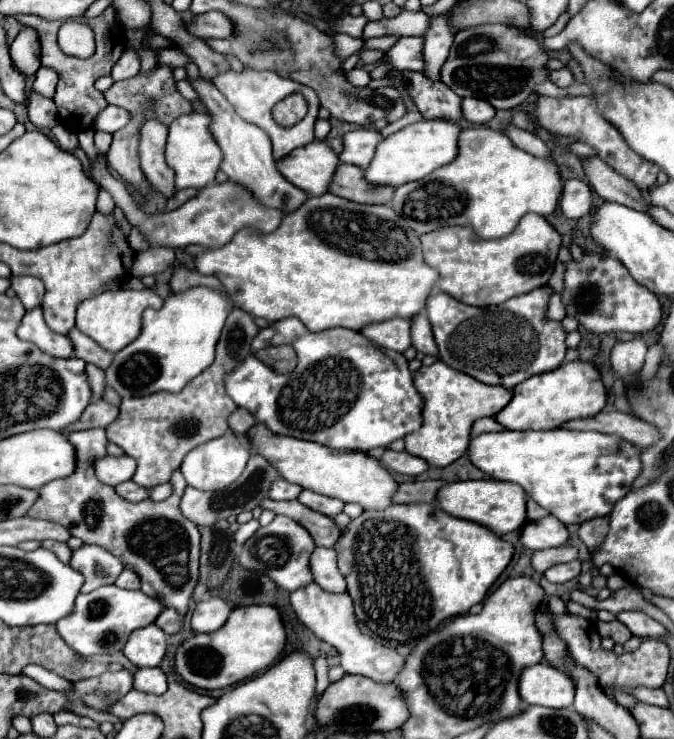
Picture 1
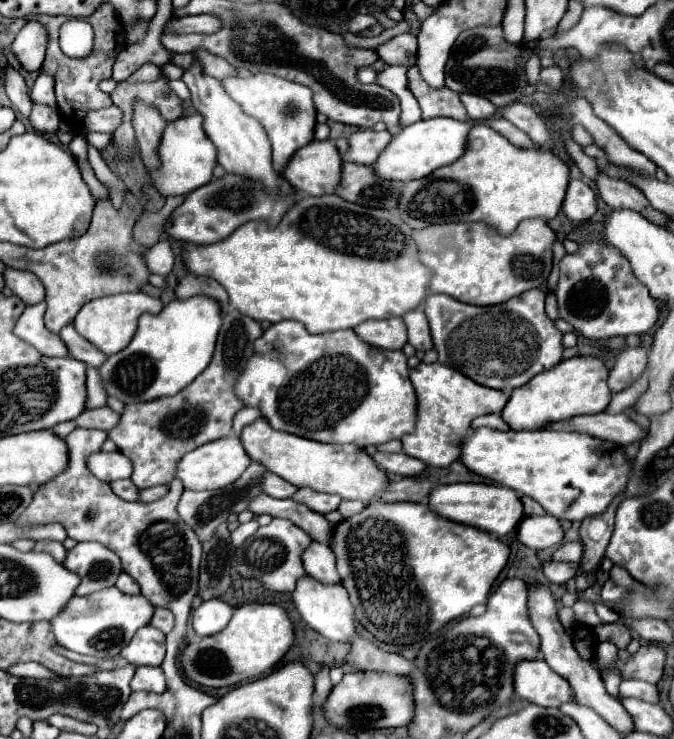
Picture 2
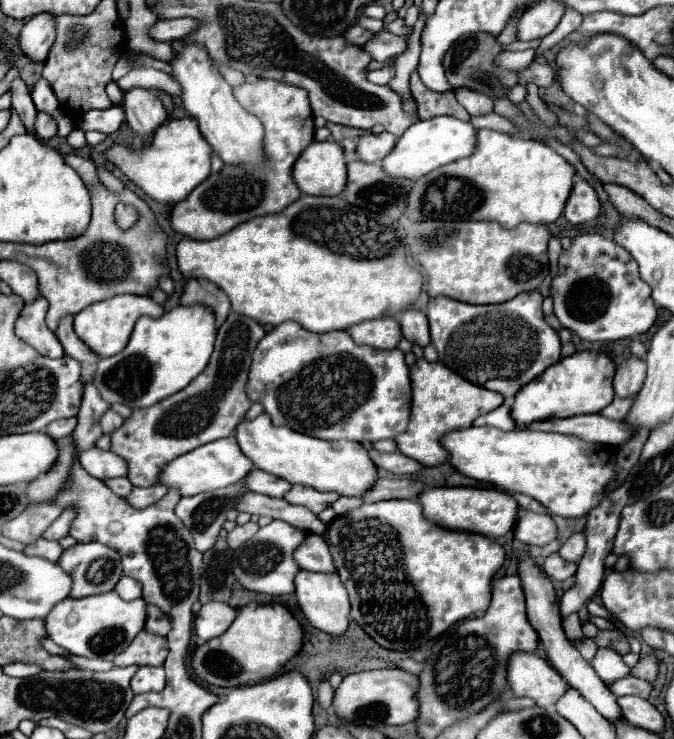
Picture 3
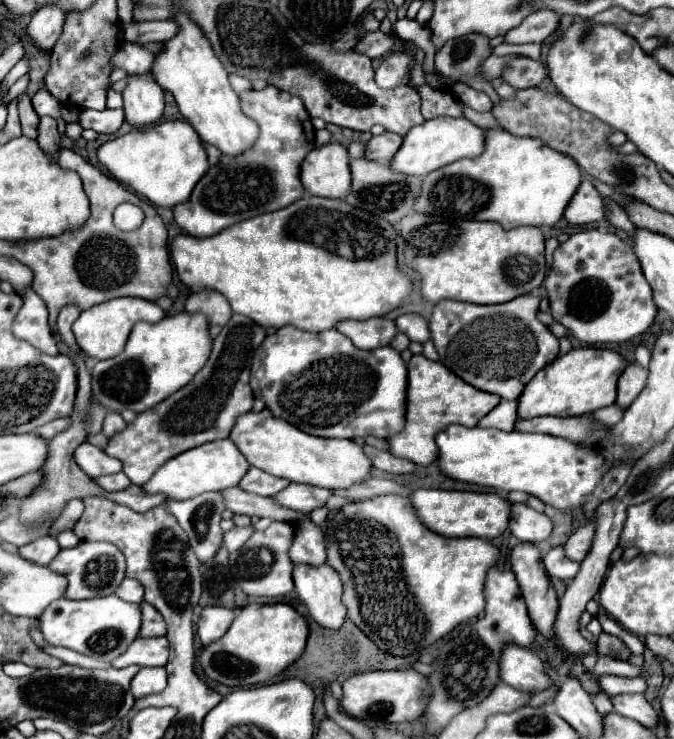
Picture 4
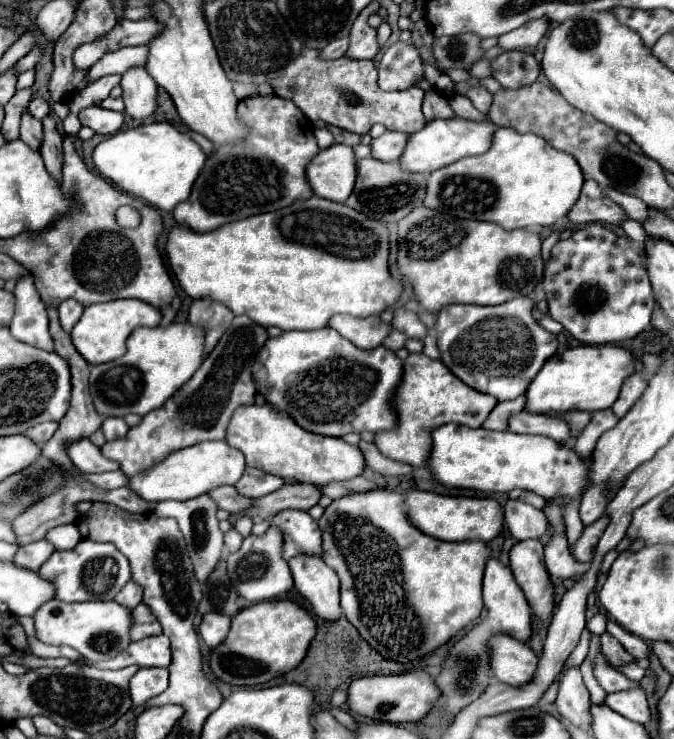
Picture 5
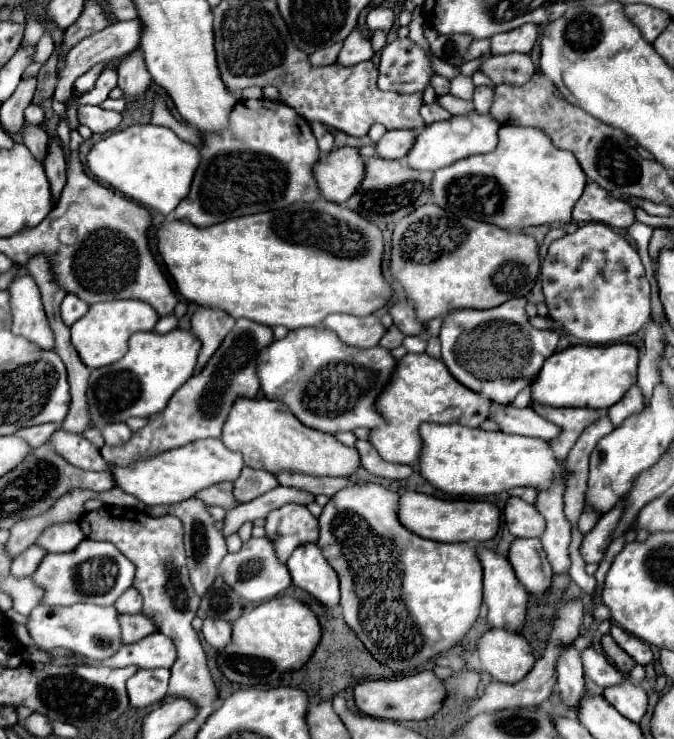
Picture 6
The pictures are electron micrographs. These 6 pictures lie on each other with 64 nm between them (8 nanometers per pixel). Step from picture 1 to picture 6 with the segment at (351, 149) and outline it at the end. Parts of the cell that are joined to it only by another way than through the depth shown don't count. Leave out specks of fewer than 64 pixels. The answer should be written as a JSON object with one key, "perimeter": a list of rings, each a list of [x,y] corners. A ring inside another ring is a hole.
{"perimeter":[[[410,128],[408,130],[390,130],[376,144],[376,152],[378,152],[378,156],[388,158],[388,160],[400,160],[412,148],[416,136],[418,136],[418,132],[412,132]]]}

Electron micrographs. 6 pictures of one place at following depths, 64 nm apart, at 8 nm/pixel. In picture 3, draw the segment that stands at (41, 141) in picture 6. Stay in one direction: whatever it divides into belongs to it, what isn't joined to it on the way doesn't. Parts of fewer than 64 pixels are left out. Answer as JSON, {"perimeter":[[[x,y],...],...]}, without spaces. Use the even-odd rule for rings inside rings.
{"perimeter":[[[20,78],[14,80],[14,84],[12,84],[12,108],[18,112],[26,132],[34,134],[34,120],[36,120],[36,112],[38,110],[34,108],[30,92],[28,92],[26,84]]]}

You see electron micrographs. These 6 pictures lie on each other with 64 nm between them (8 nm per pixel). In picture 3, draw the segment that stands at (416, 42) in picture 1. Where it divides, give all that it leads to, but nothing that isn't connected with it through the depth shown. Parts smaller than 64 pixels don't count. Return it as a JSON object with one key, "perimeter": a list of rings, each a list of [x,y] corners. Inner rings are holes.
{"perimeter":[[[380,30],[364,44],[364,50],[378,62],[390,62],[406,50],[406,38],[390,34],[388,30]]]}

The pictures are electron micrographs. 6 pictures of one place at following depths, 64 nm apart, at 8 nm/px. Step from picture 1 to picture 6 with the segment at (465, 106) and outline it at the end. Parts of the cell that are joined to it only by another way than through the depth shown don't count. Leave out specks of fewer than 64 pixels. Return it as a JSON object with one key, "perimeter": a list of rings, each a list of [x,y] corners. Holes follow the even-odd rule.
{"perimeter":[[[480,86],[474,90],[474,108],[480,114],[488,114],[490,106],[492,106],[492,96],[494,96],[494,88],[490,86]]]}

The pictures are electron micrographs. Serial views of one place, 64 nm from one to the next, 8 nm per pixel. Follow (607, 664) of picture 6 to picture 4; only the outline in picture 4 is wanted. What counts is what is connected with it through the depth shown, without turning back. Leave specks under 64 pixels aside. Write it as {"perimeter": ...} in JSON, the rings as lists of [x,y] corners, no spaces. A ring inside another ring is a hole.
{"perimeter":[[[598,676],[598,682],[602,690],[608,696],[618,696],[618,694],[634,694],[634,692],[644,692],[646,682],[644,678],[620,678],[620,676]]]}

